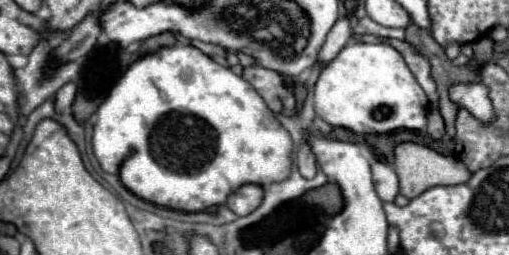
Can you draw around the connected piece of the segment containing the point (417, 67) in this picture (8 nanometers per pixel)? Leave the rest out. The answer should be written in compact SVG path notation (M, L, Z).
M389 40L389 44L395 46L395 48L403 54L409 70L415 74L417 82L421 84L421 88L425 90L425 94L427 94L427 96L431 98L431 102L435 104L435 102L437 102L437 90L435 90L435 82L433 82L433 78L431 78L431 74L429 74L429 72L431 72L429 60L423 58L423 56L419 56L419 54L415 52L415 48L413 48L411 44L407 44L407 42Z

